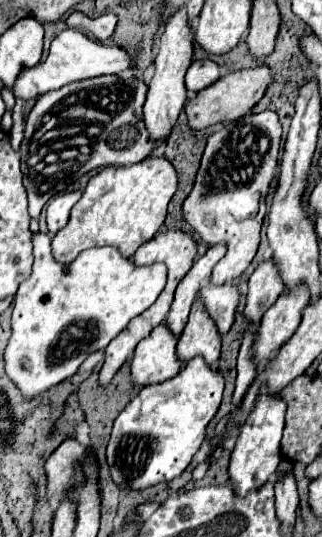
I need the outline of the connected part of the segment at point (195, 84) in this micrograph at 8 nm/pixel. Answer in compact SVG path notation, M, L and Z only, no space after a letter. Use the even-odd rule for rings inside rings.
M195 60L187 70L185 84L187 84L187 90L199 92L199 90L211 86L213 82L217 82L219 78L221 78L221 70L219 70L217 62L213 62L213 60Z

